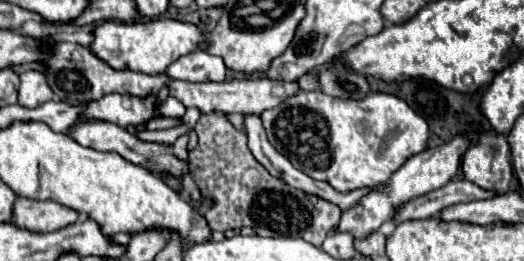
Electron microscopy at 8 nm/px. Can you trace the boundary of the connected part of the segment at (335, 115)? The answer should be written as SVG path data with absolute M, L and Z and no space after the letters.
M319 90L299 92L287 98L283 104L279 104L279 108L271 108L263 112L261 120L263 120L263 126L269 128L269 142L275 146L275 150L287 156L297 170L305 172L315 180L329 182L333 188L341 192L363 188L363 186L373 188L373 186L385 184L389 176L395 170L399 170L409 156L423 152L429 140L427 122L419 114L415 114L405 100L391 94L381 94L381 92L371 92L363 100L333 98Z

